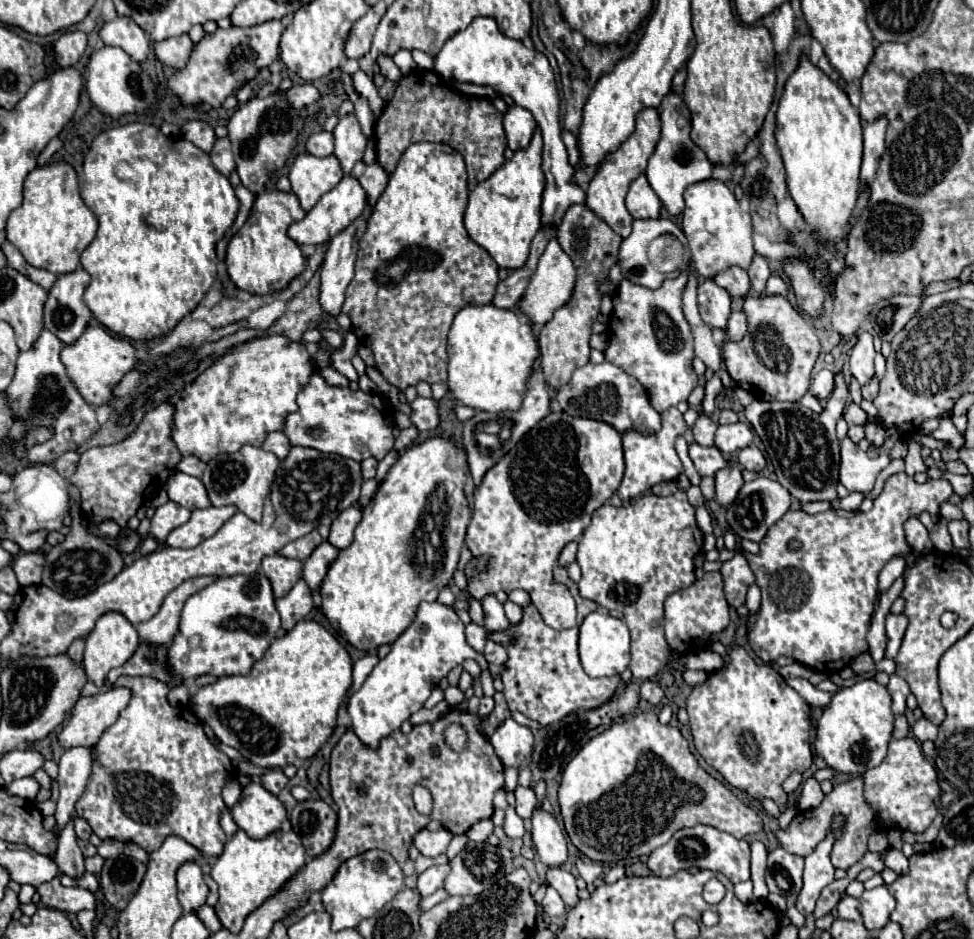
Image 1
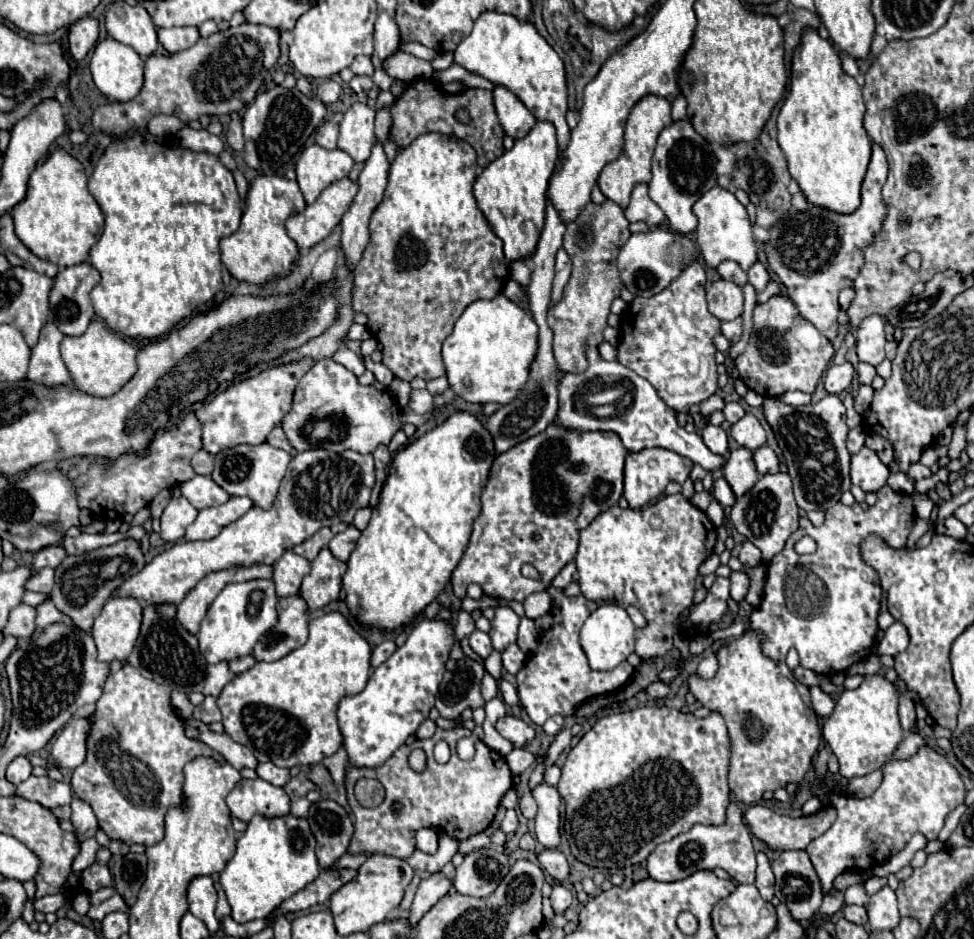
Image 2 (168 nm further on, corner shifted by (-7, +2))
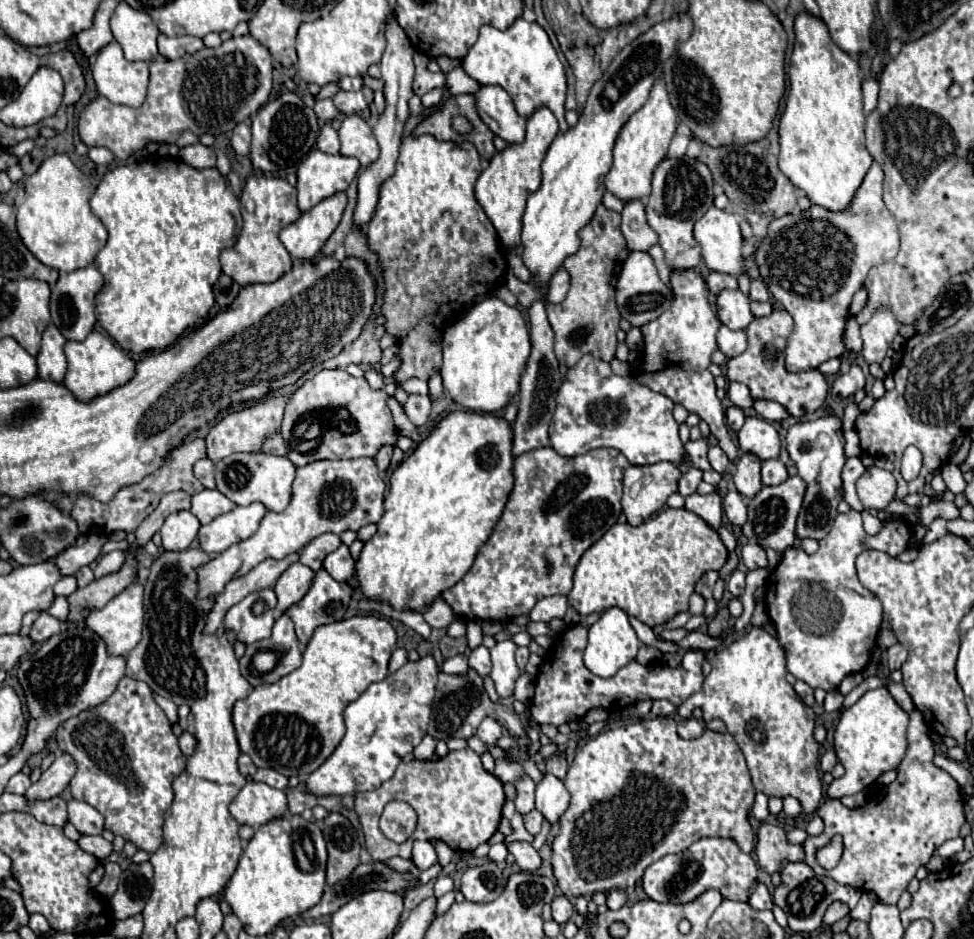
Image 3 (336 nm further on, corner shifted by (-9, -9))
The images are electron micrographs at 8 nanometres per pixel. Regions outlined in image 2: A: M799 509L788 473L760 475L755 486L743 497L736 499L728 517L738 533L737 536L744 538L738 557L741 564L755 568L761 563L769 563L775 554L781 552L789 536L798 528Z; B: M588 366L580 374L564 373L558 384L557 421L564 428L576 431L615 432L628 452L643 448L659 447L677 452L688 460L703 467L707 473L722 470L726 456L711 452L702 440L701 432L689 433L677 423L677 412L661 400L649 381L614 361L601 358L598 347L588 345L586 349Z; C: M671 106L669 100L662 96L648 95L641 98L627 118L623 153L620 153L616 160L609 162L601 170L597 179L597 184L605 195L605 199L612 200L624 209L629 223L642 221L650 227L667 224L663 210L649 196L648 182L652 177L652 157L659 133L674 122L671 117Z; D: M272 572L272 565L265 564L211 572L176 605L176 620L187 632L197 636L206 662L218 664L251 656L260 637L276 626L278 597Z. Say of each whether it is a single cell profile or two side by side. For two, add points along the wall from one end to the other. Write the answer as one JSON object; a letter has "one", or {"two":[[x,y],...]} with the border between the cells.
{"A":{"two":[[744,540],[750,541],[759,550],[762,562]]},"B":"one","C":{"two":[[647,183],[639,182],[632,188],[625,209]]},"D":{"two":[[271,579],[254,578],[227,583],[208,606],[200,620],[196,634]]}}

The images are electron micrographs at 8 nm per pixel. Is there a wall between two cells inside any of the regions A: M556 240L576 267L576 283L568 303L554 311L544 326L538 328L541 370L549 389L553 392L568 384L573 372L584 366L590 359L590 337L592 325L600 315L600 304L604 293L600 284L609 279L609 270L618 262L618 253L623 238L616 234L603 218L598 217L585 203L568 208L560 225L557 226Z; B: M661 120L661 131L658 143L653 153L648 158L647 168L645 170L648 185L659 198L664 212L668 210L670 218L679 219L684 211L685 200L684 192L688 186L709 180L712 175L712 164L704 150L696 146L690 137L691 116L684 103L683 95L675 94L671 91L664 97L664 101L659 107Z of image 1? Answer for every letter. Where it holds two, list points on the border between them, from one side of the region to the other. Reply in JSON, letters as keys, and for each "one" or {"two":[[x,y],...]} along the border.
{"A":"one","B":"one"}

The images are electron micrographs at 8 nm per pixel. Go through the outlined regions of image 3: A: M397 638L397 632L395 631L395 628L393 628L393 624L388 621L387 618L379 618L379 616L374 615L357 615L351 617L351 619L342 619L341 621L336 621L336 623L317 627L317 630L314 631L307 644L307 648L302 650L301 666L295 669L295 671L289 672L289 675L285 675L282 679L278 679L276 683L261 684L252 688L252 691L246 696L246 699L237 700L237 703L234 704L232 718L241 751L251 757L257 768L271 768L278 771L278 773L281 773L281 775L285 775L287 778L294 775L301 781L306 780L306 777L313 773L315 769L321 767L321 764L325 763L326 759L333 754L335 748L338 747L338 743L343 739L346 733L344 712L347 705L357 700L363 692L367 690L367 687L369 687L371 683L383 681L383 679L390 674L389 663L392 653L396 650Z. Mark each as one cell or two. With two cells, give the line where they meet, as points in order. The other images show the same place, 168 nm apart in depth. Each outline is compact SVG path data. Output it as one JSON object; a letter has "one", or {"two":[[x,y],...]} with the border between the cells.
{"A":"one"}

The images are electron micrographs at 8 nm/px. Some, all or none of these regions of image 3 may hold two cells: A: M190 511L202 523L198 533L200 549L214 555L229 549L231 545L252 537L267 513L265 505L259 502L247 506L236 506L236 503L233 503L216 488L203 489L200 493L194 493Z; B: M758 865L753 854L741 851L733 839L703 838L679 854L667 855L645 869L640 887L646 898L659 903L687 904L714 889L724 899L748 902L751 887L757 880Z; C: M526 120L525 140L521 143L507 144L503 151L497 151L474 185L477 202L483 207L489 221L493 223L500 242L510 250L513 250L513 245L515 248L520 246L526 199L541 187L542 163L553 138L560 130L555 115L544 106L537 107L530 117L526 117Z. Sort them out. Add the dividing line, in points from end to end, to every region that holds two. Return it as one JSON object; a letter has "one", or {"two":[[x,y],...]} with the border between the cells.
{"A":{"two":[[235,506],[218,516],[202,525]]},"B":"one","C":"one"}

